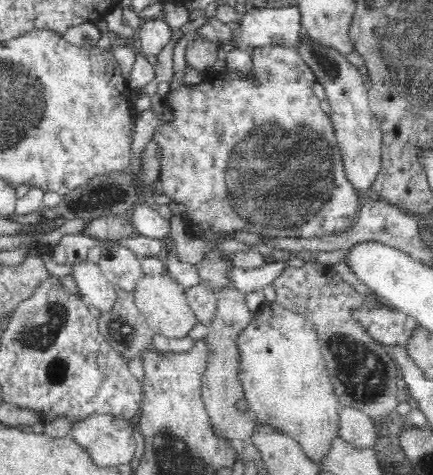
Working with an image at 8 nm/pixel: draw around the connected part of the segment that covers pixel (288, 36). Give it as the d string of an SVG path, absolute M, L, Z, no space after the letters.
M262 5L255 6L235 25L234 40L228 43L235 44L235 48L248 50L251 47L278 45L281 47L292 47L297 50L302 42L301 13L294 10L297 5L289 5L279 8L264 8Z

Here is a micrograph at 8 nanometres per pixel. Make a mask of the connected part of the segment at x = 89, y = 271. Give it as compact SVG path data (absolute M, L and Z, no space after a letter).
M87 259L76 260L68 277L88 306L94 305L100 311L112 308L116 298L115 283L103 275L98 263Z

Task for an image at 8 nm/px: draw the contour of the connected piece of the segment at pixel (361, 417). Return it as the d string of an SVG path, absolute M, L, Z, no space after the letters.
M341 405L338 412L338 436L352 445L372 448L377 438L374 418L348 405Z

